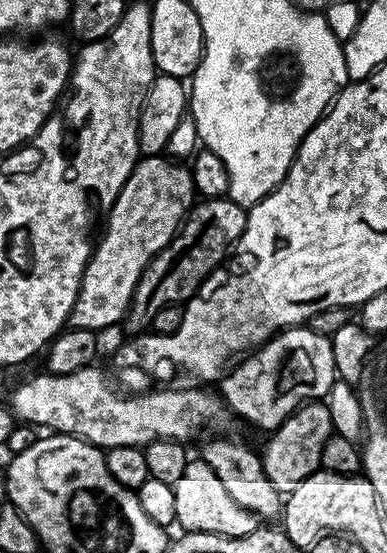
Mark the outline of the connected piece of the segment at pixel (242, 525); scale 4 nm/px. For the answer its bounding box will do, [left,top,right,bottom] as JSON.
[173,458,261,536]

